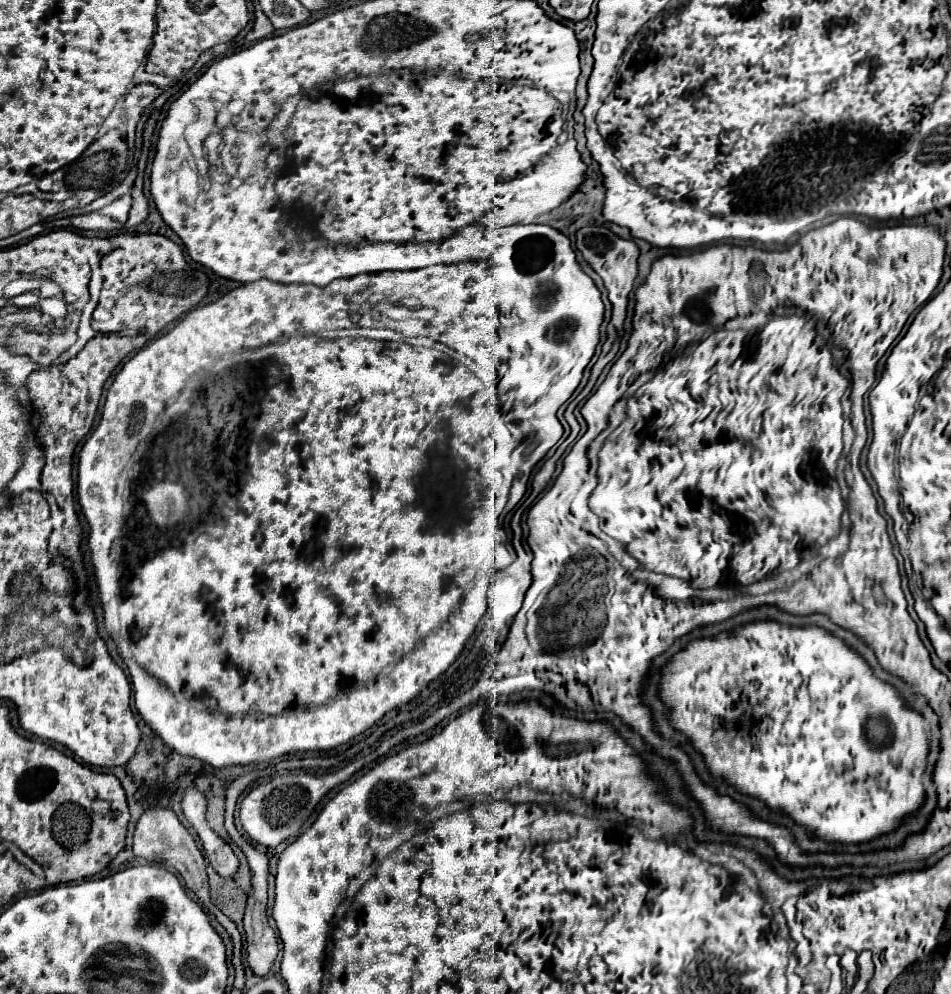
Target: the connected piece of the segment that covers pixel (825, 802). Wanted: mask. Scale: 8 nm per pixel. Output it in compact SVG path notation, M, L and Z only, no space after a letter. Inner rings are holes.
M760 620L760 622L750 622L744 626L738 626L734 630L720 632L710 638L696 638L686 644L684 650L674 654L674 658L660 670L660 680L658 680L658 700L668 708L668 720L670 726L682 734L686 734L704 758L708 758L708 772L716 778L722 778L726 784L734 786L740 794L758 798L768 806L772 812L782 812L788 818L792 818L798 826L806 828L806 832L820 842L832 844L864 844L870 842L886 832L894 832L902 826L902 822L920 810L926 800L926 788L924 788L924 774L926 774L926 762L928 762L928 752L930 752L930 728L926 724L926 718L908 708L900 692L890 684L874 676L874 668L866 662L862 654L852 650L844 640L828 632L826 628L812 624L812 626L792 626L792 624L782 624L776 620ZM746 702L752 706L752 718L760 718L760 726L748 734L748 730L734 730L728 732L722 728L720 718L722 716L732 716L738 714L740 710L746 708ZM868 724L884 724L884 746L882 742L874 740L868 734Z

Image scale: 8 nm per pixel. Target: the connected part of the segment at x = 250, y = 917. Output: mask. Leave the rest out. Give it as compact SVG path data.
M252 892L248 896L248 908L244 914L246 932L246 956L254 974L268 974L278 956L278 938L268 926L266 918L268 892Z

